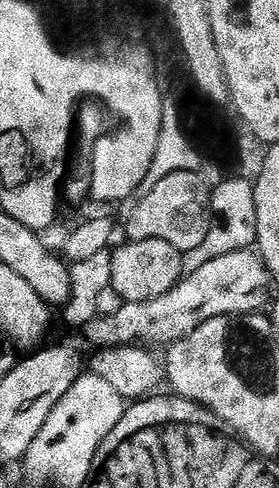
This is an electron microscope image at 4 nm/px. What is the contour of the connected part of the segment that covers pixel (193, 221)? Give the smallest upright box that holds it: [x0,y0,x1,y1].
[126,172,212,252]

